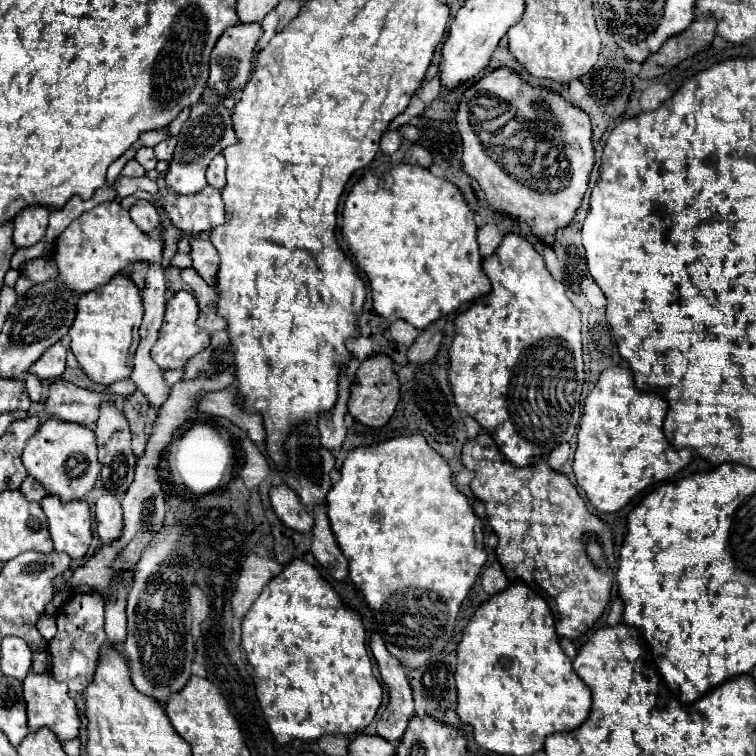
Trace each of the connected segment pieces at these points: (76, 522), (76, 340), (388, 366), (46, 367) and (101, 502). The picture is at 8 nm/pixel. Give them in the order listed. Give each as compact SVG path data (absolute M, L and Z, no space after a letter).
M54 494L42 500L42 510L48 518L50 536L56 552L68 554L72 560L86 556L92 542L92 520L86 500L62 504Z
M124 274L114 276L98 292L88 292L80 296L76 304L76 318L68 334L72 338L70 348L88 378L92 378L98 384L110 386L112 382L130 376L132 372L130 344L136 330L142 324L142 318L144 318L144 306L140 288Z
M374 354L374 356L368 356L366 360L362 360L358 366L358 372L356 372L356 380L350 386L348 412L358 422L362 422L370 428L380 428L392 418L398 400L400 400L400 384L398 384L398 376L394 372L392 358L386 354Z
M56 342L38 358L38 362L32 366L30 372L44 380L58 378L66 368L66 354L68 354L66 346L62 342Z
M104 492L104 496L98 498L98 502L96 502L94 514L96 514L96 532L102 540L102 544L108 544L108 542L112 542L112 538L120 536L122 508L120 508L120 500L114 494Z

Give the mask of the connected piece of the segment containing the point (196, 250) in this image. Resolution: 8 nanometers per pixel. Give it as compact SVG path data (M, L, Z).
M192 236L190 238L190 258L192 258L192 266L196 268L196 272L208 282L214 282L216 276L216 266L218 266L218 254L216 248L200 238L200 236Z

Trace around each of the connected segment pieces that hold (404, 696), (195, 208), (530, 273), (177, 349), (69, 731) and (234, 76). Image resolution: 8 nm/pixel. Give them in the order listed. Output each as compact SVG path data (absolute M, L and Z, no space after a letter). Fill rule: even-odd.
M372 636L370 648L378 662L380 676L388 686L388 694L390 694L390 704L376 724L376 734L392 744L400 744L408 728L408 722L416 714L412 688L408 684L406 670L400 666L400 662L396 662L396 658L392 658L392 654L388 654L380 636Z
M206 186L200 194L192 198L178 198L178 194L166 194L164 200L160 196L140 192L122 198L120 206L128 210L136 200L150 200L152 204L164 206L166 214L174 222L176 228L188 234L198 234L198 232L210 232L212 228L220 226L224 222L224 202L220 198L220 192Z
M508 232L502 238L502 244L498 246L498 250L492 256L482 260L482 268L492 282L492 292L488 296L476 300L466 312L458 314L458 318L454 320L454 338L452 338L452 346L450 346L450 384L452 384L456 406L460 410L464 410L468 416L472 416L484 430L488 430L492 434L492 438L496 438L496 444L498 444L500 452L508 458L508 462L512 462L514 466L528 466L528 462L532 462L534 456L548 456L552 448L556 448L562 442L570 442L572 436L578 432L578 422L582 416L580 394L582 394L582 384L584 384L584 370L578 370L582 366L580 310L568 300L564 284L548 272L542 256L536 252L536 248L520 234Z
M180 290L176 292L168 302L166 302L166 316L164 316L164 324L158 336L156 346L152 348L152 360L162 368L162 370L176 370L176 368L184 368L184 362L196 354L200 354L208 342L210 342L210 334L204 334L202 330L196 330L196 318L198 318L198 306L194 300L192 292Z
M28 674L28 678L22 682L22 688L24 688L24 700L28 704L30 732L36 732L40 728L48 728L56 734L60 744L74 740L78 736L78 728L80 728L78 710L76 710L74 700L68 696L68 688L64 688L64 684L58 684L50 674L44 674L44 676Z
M234 24L224 30L218 38L210 56L210 78L208 86L214 90L240 90L250 80L250 60L252 50L262 34L262 26L254 24Z

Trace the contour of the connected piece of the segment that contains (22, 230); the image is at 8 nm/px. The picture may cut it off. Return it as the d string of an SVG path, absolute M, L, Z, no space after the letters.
M28 206L14 218L14 244L34 246L46 232L50 210L46 206Z

